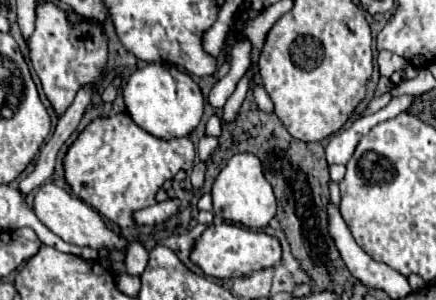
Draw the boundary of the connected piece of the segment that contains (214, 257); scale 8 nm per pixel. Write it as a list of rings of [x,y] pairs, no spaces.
[[[221,222],[209,226],[203,236],[195,242],[191,260],[203,268],[205,274],[215,278],[237,278],[237,276],[249,276],[251,272],[275,266],[281,260],[281,244],[275,236],[263,232],[263,230],[249,230],[231,222]]]

